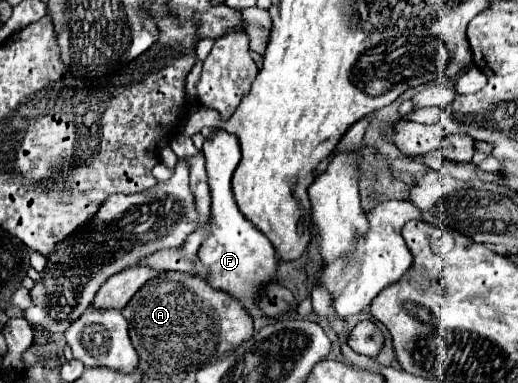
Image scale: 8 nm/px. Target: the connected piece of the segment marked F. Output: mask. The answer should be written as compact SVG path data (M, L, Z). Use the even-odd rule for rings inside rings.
M216 131L204 141L202 153L206 157L206 173L208 173L208 187L210 187L210 197L212 197L212 227L208 239L200 245L198 257L200 263L206 267L208 275L204 277L210 287L228 293L230 297L238 299L246 313L250 317L258 315L258 305L256 301L260 299L260 293L266 285L276 281L276 271L278 271L278 255L270 239L254 227L252 221L248 221L234 199L232 193L232 173L240 163L240 147L238 139L234 135L228 135L226 131Z

